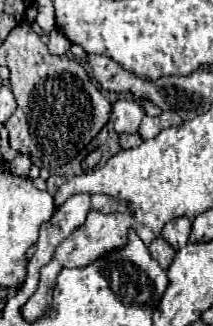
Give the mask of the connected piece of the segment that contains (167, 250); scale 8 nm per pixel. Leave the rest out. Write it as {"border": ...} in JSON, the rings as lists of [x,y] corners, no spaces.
{"border":[[[156,238],[150,246],[148,246],[148,250],[150,250],[150,254],[152,254],[152,258],[166,270],[170,264],[172,264],[172,260],[174,260],[174,254],[176,254],[176,250],[164,240],[164,238]]]}

